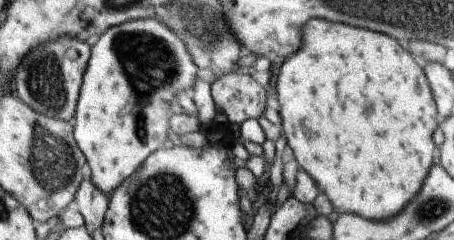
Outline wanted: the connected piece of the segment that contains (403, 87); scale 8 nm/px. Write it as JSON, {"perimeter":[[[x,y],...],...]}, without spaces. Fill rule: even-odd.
{"perimeter":[[[313,18],[313,22],[309,22],[309,26],[305,26],[305,42],[301,42],[301,50],[297,50],[297,54],[291,54],[289,58],[285,58],[280,65],[277,78],[275,78],[275,86],[276,98],[279,103],[281,134],[286,138],[286,144],[292,150],[295,164],[306,173],[309,172],[309,176],[317,184],[319,192],[324,192],[329,199],[333,211],[340,212],[340,214],[358,214],[363,218],[376,221],[390,219],[394,217],[394,214],[400,213],[400,210],[404,209],[410,198],[417,194],[426,177],[427,170],[433,164],[431,134],[437,128],[437,110],[435,110],[435,102],[431,98],[429,84],[427,84],[421,68],[413,62],[411,54],[405,52],[397,44],[397,40],[393,40],[385,34],[371,32],[371,30],[361,30],[361,28],[355,28],[355,26],[333,24],[333,22]]]}

